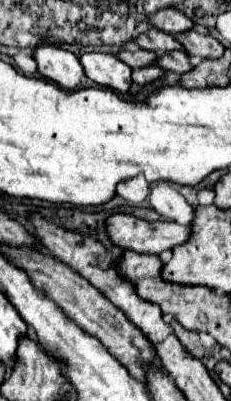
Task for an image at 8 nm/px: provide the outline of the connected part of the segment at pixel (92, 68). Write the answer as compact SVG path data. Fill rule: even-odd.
M84 53L80 57L80 65L84 69L84 75L102 87L110 87L118 93L126 93L130 89L132 69L124 65L116 55Z

